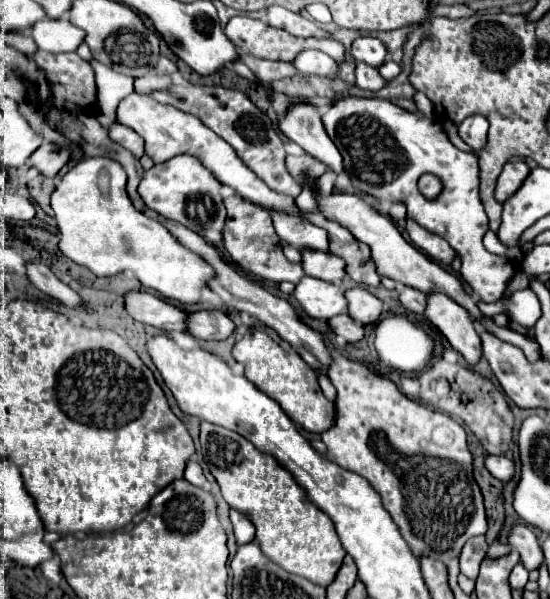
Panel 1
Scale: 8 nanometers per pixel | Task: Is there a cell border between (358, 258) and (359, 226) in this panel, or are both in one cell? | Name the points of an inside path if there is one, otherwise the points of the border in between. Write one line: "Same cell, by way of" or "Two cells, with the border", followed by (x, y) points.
Two cells, with the border (333, 220), (340, 224), (341, 227), (349, 230), (350, 234), (358, 242), (365, 244), (369, 248), (372, 260), (374, 260), (376, 270), (380, 276)

